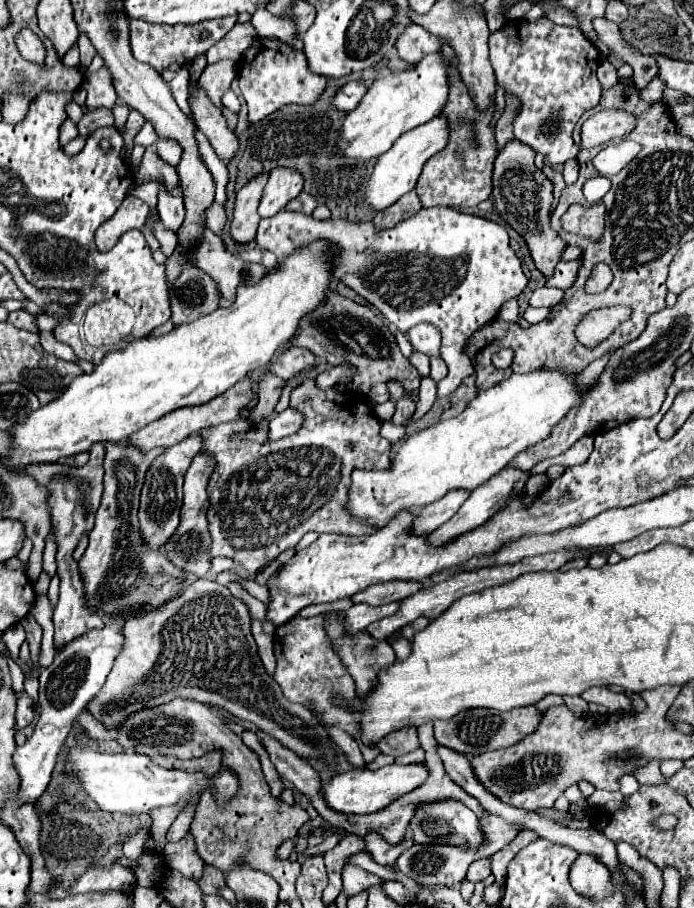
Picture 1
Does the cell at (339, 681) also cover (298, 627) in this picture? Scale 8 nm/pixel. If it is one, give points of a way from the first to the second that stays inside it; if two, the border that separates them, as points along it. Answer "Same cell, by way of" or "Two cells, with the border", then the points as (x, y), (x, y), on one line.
Same cell, by way of (338, 681), (317, 650)

